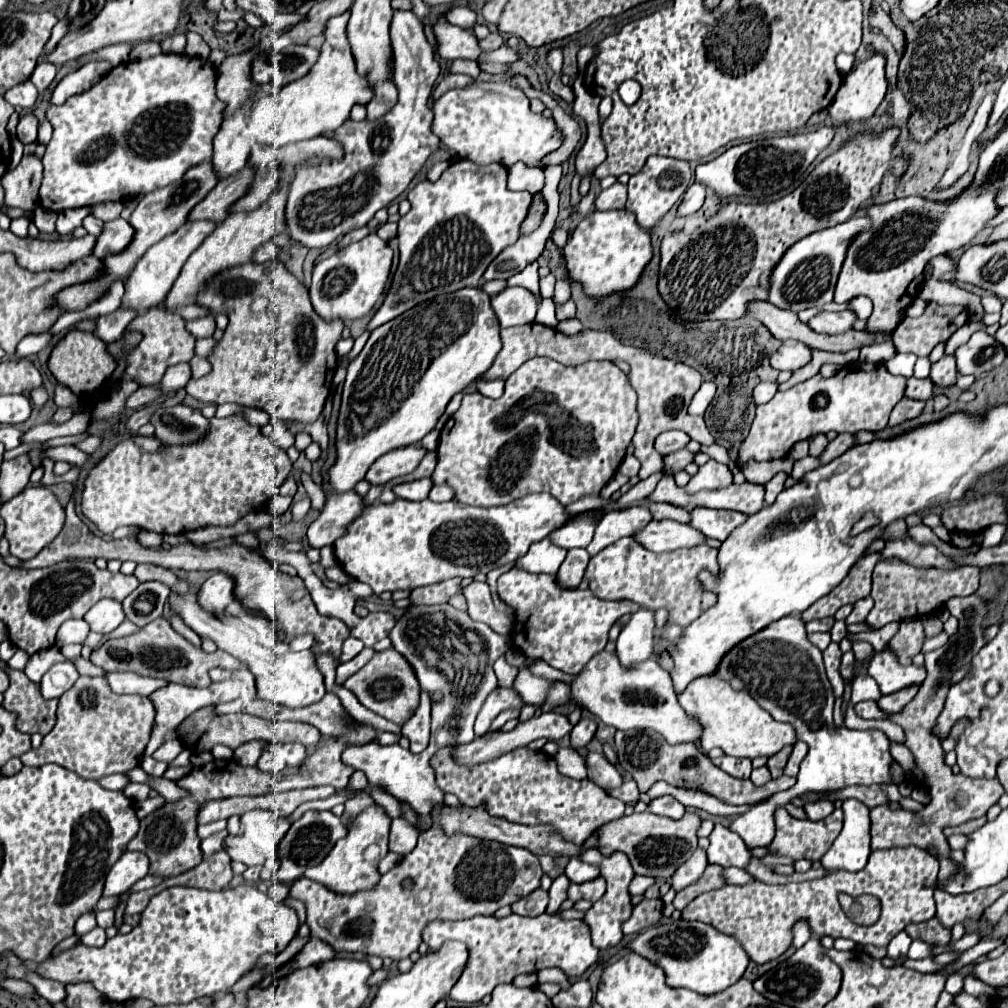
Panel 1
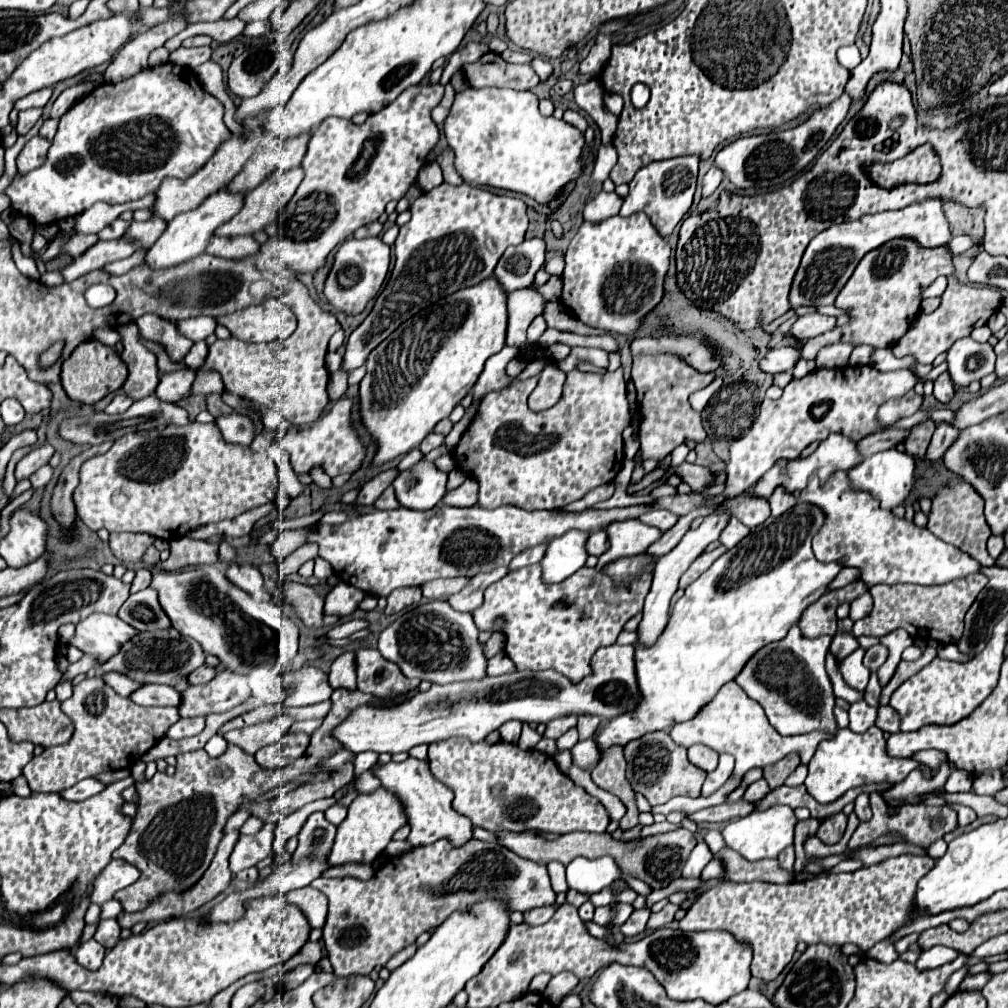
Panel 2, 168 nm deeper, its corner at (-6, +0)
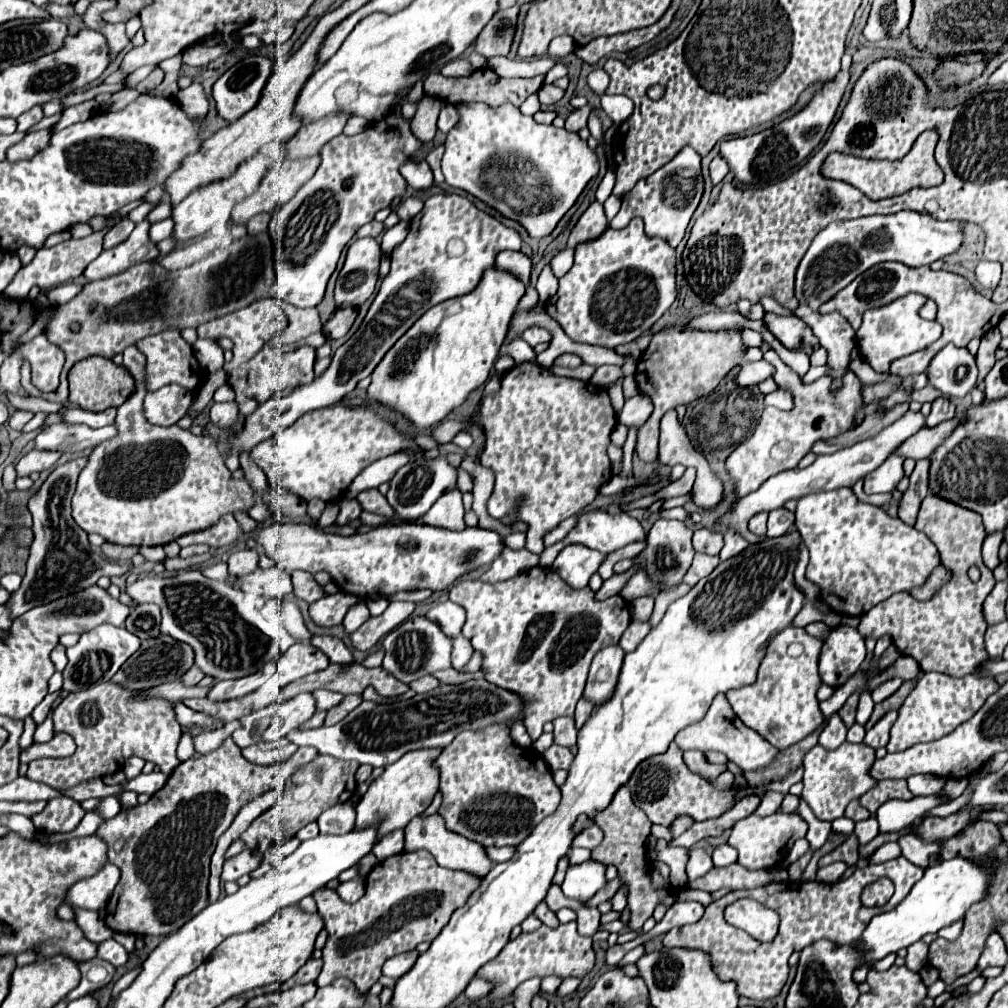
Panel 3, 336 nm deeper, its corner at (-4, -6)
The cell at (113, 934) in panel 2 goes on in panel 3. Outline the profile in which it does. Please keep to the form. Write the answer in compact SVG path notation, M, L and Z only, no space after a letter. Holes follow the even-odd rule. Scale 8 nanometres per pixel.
M106 940L98 944L98 958L110 962L112 966L124 966L128 962L128 952L116 940Z

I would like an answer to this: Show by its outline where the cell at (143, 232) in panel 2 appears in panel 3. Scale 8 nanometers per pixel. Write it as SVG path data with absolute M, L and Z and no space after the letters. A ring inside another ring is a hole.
M166 218L166 220L152 224L152 228L150 228L152 242L160 242L160 240L170 238L170 236L172 236L172 218Z

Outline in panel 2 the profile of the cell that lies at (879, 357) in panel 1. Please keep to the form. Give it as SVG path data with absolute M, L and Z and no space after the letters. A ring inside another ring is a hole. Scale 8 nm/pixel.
M858 346L858 348L852 352L852 356L850 356L850 364L852 364L852 366L856 366L856 364L868 364L868 362L872 360L874 350L876 350L876 348L872 348L872 346Z

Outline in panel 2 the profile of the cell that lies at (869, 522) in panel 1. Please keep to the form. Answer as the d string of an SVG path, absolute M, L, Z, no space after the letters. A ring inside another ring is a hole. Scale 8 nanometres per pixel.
M844 470L830 474L830 482L824 484L820 484L818 478L810 478L810 486L800 492L800 500L820 506L826 514L822 530L812 540L816 558L822 562L842 560L844 566L858 566L862 570L862 580L868 586L900 582L926 586L946 584L982 570L982 564L976 558L970 558L970 554L946 544L930 530L918 528L904 518L896 518L890 510L882 510L878 500L868 492L852 490Z

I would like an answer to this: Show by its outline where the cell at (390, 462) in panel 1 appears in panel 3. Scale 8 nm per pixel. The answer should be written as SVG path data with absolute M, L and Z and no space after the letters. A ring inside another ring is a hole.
M348 498L342 500L340 502L340 514L336 518L336 526L344 526L344 524L350 524L352 520L358 520L360 512L362 512L362 508L356 500L348 500Z

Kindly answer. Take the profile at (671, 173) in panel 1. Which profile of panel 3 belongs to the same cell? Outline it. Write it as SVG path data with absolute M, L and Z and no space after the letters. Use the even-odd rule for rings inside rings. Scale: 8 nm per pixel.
M684 146L676 158L672 158L668 164L664 164L660 170L656 170L652 176L640 180L624 198L622 208L610 222L612 228L624 228L632 218L642 218L646 226L648 236L664 238L672 248L680 244L680 240L686 234L688 222L702 198L704 192L704 178L700 172L700 154L694 152L694 148Z

